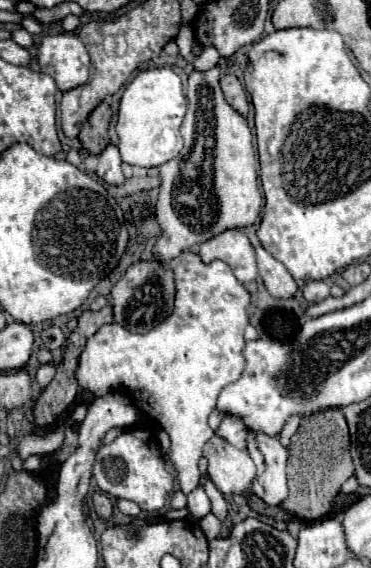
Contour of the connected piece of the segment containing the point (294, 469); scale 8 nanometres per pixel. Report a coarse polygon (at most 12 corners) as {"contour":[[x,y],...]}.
{"contour":[[337,408],[313,412],[291,438],[289,496],[301,520],[333,508],[353,476]]}

